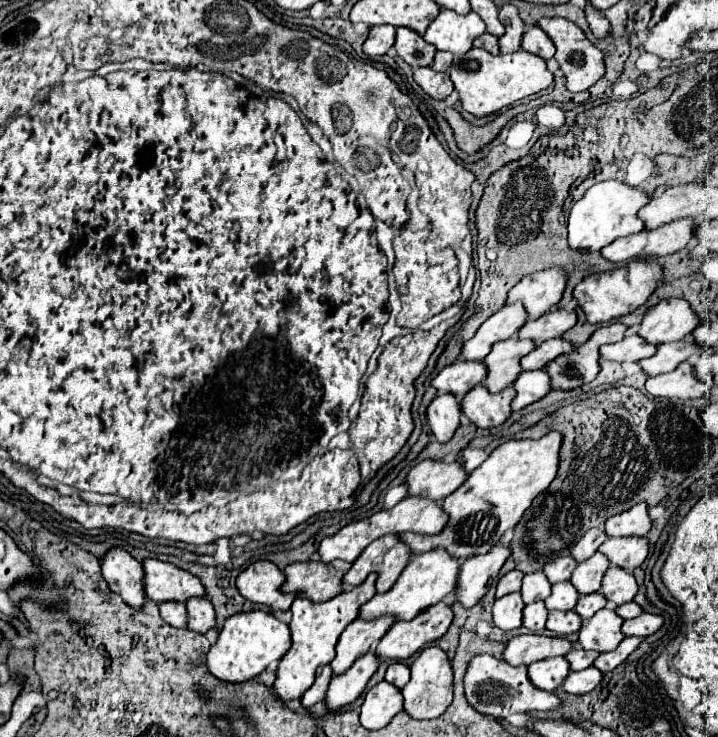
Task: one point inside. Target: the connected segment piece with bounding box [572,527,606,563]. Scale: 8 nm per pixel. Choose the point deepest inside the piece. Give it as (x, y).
(591, 540)

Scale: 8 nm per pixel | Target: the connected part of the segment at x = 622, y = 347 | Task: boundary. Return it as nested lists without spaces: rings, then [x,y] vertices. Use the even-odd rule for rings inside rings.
[[[628,333],[626,339],[622,339],[620,343],[612,343],[612,345],[602,345],[600,347],[602,359],[608,361],[640,361],[646,357],[652,357],[656,353],[656,345],[646,343],[638,333]]]

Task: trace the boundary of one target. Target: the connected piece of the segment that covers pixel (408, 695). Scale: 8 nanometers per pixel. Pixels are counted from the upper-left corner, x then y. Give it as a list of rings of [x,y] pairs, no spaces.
[[[432,645],[418,653],[416,661],[410,665],[410,681],[402,689],[402,695],[404,711],[412,719],[434,719],[446,711],[446,707],[452,703],[452,667],[440,647]]]

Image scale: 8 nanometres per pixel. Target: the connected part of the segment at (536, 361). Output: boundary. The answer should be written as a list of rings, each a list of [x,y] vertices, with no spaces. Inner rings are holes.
[[[562,337],[558,339],[548,339],[544,343],[540,343],[534,353],[526,355],[526,359],[522,359],[522,369],[524,371],[532,371],[532,369],[542,369],[546,367],[550,361],[554,361],[558,355],[570,353],[574,349],[574,345]]]

